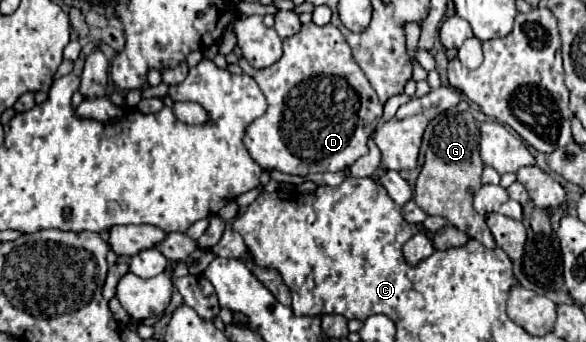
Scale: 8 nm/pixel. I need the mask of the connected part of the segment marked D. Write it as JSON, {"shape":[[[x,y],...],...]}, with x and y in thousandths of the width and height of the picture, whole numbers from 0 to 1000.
{"shape":[[[515,70],[512,94],[481,117],[481,146],[481,170],[447,205],[427,193],[416,170],[406,170],[406,193],[437,234],[457,292],[457,322],[420,374],[416,427],[423,450],[444,480],[447,497],[474,491],[485,509],[505,515],[594,497],[611,462],[628,450],[628,398],[648,357],[652,298],[635,263],[628,228],[621,228],[621,211],[608,187],[594,123],[570,70]]]}

